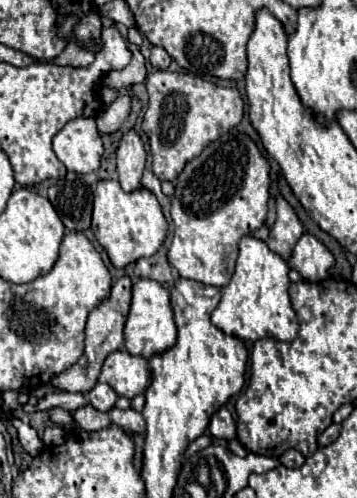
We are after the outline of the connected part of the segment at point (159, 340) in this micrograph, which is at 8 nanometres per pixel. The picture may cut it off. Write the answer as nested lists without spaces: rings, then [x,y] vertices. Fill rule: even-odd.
[[[139,278],[133,284],[133,302],[131,302],[131,312],[125,324],[125,348],[133,356],[143,356],[151,358],[155,354],[163,354],[165,350],[173,348],[177,340],[177,326],[173,320],[173,310],[169,304],[169,290],[161,286],[155,280]]]

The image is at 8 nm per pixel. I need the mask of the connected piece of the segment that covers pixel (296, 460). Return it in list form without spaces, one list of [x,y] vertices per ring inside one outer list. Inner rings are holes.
[[[289,449],[279,460],[285,467],[297,468],[304,464],[306,458],[298,450]]]

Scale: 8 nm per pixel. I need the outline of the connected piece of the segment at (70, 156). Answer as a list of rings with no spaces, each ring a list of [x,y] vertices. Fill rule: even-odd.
[[[93,118],[71,120],[55,138],[53,150],[67,170],[77,174],[95,172],[103,156],[103,140]]]

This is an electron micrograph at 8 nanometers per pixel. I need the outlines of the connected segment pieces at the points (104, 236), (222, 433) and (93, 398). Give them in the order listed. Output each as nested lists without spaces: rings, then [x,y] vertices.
[[[101,180],[93,196],[95,200],[91,230],[115,268],[125,268],[143,256],[153,256],[161,248],[167,236],[167,220],[157,198],[149,190],[139,188],[135,192],[123,192],[117,180]]]
[[[221,408],[213,418],[211,418],[211,424],[209,424],[209,432],[215,436],[215,438],[223,438],[223,440],[233,440],[237,436],[237,424],[231,416],[231,412],[227,408]]]
[[[97,382],[95,388],[87,396],[89,396],[91,406],[95,406],[99,412],[111,410],[117,402],[117,394],[113,392],[113,388],[109,384],[101,384],[101,382]]]

